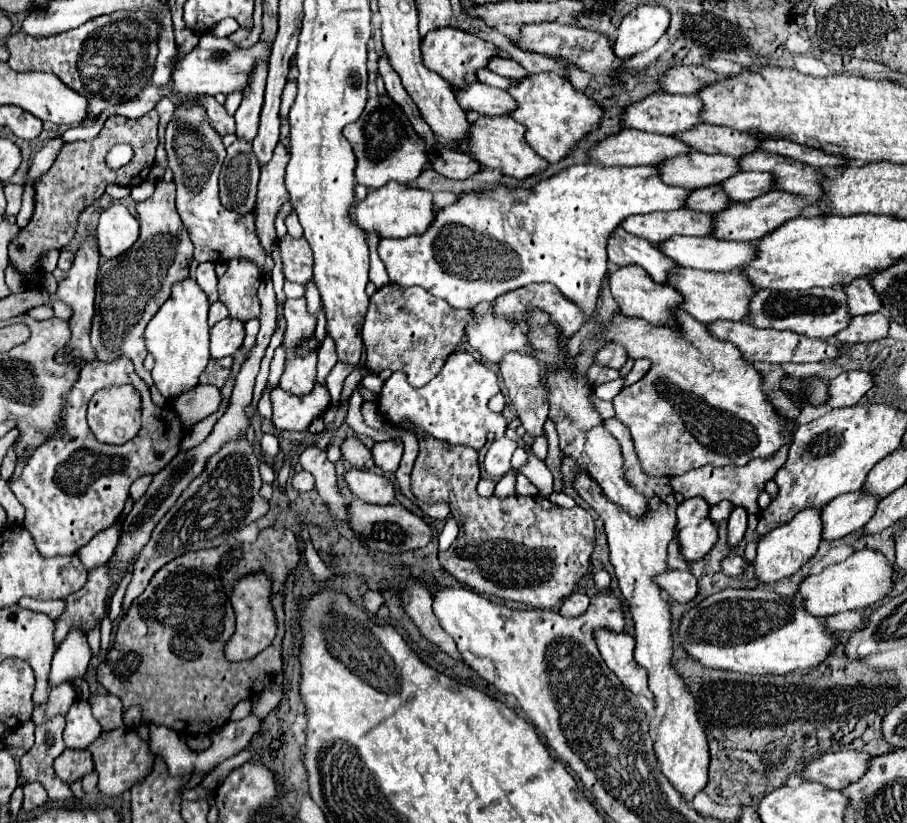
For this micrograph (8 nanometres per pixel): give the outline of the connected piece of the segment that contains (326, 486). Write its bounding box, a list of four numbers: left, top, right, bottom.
[299,446,347,524]

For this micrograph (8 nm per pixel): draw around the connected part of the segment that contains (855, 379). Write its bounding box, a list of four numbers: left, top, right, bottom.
[829,370,873,408]

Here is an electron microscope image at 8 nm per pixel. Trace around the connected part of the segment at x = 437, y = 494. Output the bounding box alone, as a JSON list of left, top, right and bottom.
[411,434,595,608]

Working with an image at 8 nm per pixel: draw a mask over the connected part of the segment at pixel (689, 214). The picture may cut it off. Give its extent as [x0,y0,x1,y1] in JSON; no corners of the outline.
[621,208,713,244]

